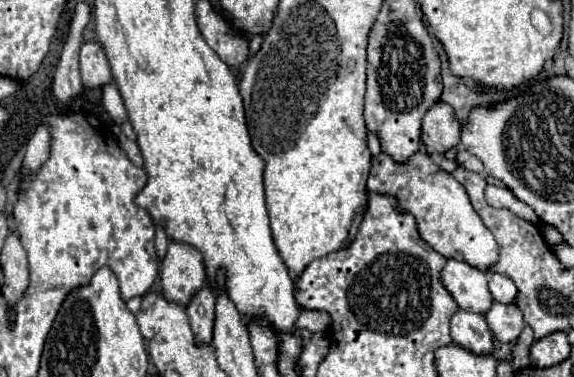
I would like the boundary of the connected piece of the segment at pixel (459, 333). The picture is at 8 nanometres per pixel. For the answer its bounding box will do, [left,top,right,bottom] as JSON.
[452,310,494,352]

